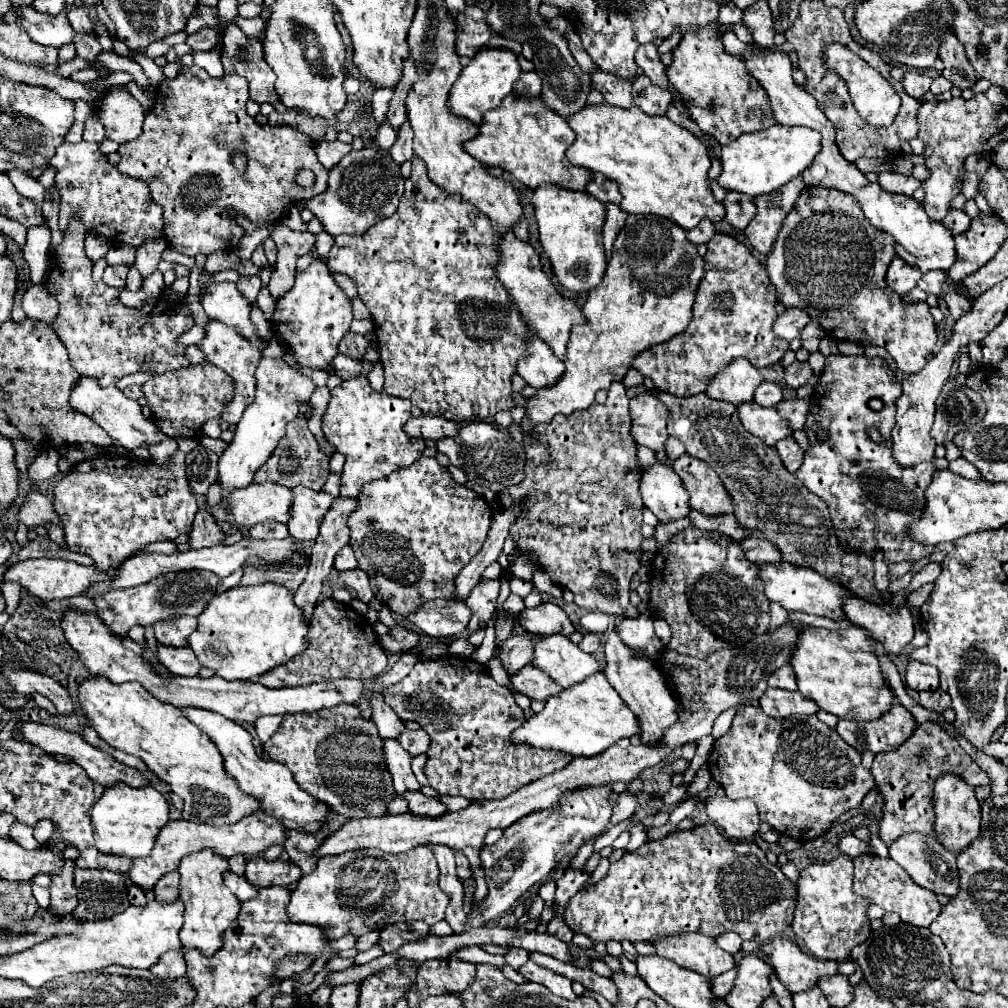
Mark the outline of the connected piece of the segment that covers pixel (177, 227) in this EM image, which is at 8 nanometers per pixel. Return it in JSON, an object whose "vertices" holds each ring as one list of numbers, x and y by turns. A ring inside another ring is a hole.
{"vertices":[[192,64,184,66,184,70,176,78,166,78,164,82,160,82,154,94,156,102,146,114,142,134,132,142,120,144,118,148,118,154,122,156,118,172,140,178,150,186,152,200,156,200,164,208,164,232,168,232,172,248,176,252,182,252,186,256,208,256,216,250,236,248,244,234,244,228,236,224,228,210,232,210,236,216,246,216,254,224,272,224,282,218,284,210,290,204,324,192,328,170,322,168,322,164,318,162,310,136,292,126,260,126,252,116,248,116,248,82,242,76,226,74,220,78,212,78,206,70],[234,150,240,150,248,156,246,174,238,174,230,164,230,154],[302,168,314,170,314,186,302,188,296,184,296,174]]}

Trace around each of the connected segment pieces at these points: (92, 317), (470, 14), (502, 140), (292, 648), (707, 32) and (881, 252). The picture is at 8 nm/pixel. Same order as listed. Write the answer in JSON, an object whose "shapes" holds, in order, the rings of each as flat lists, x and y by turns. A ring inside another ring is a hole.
{"shapes":[[[72,220,68,226,68,232,64,232,64,242,58,246,58,250,52,252,50,258,50,274,48,274,48,284,46,288,50,294,58,300,60,304,60,316,56,318,56,324,52,328,60,336,60,340,68,348,70,362,76,372,80,374,92,374,100,386,110,386,116,384,122,376,134,374,134,372,144,372,144,370,178,370,188,366,190,362,184,358,184,346,176,344,176,338,190,330,194,326,194,320,190,318,190,310,186,306,186,300,172,302,168,298,160,300,148,300,142,308,126,308,118,302,118,290,108,288,104,282,94,284,92,282,92,262,88,260,84,252,84,228,80,228,80,220]],[[476,6,466,8,456,16,456,52,458,56,472,58,476,52,480,52,482,46,490,40,492,30,486,24,484,12]],[[508,94,500,108,484,116,480,136,464,144,464,148,486,168,502,168,532,190,540,184,550,182,556,186,564,186,568,190,584,190,586,184,592,180,592,172,588,168,568,164,565,153,572,140,574,132,572,128,568,128,568,122,550,108,544,108,544,102,540,98,522,100,514,94]],[[274,582,258,586,236,586,216,594,208,608,204,608,204,612,198,616,196,632,192,632,188,638,188,646,194,650,202,666,212,668,224,680,250,680,304,652,306,630,308,626,302,620,300,608,296,608,296,604,292,602,288,588]],[[710,24,696,32,686,32,680,44,672,50,672,64,666,68,670,84,680,92,690,118,702,132,710,134,722,146,736,140,740,134,764,130,764,124,774,124,774,114,768,104,768,94,760,82,748,72,740,56,730,56,722,44,722,24]],[[812,186,804,188,792,212,788,212,784,218,772,252,766,256,766,270,772,286,776,288,778,302,782,302,786,308,796,306,806,310,810,318,816,320,822,330,838,342,848,340,860,346,886,348,896,360,898,370,904,374,916,374,926,364,926,356,936,348,936,324,926,302,904,308,900,304,900,296,896,296,896,292,884,284,884,272,888,270,892,258,892,236,872,228,850,194,844,194,836,188],[846,288,856,290,856,298,852,292,846,302,830,308,818,302,824,298,824,294,830,296,830,290,844,294]]]}

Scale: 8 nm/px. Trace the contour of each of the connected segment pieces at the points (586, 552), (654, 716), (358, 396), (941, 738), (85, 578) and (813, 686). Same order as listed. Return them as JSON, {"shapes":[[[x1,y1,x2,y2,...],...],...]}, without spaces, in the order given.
{"shapes":[[[612,382,608,388,608,398,606,404,592,404,586,410,580,412,572,412,570,416,556,416,552,420,552,424,540,424,534,426,532,432,528,432,524,436,524,454,526,454,526,466,524,466,524,480,516,486,508,486,498,494,498,500,502,504,504,510,512,510,516,504,522,504,522,512,516,516,514,524,510,526,510,536,514,538,514,544,520,552,528,552,534,554,538,558,540,568,550,576,550,580,562,588,568,588,574,594,574,602,580,608,586,610,598,610,598,612,606,612,606,614,624,614,624,616,638,616,638,610,634,606,630,606,630,580,632,576,638,572,640,558,642,558,642,500,640,500,640,464,636,458,636,442,632,440,632,436,628,436,628,428,630,428,630,414,628,414,628,396,626,396,626,388,622,382]],[[612,630,606,636,606,668,604,674,608,682,614,686,614,690,620,694,620,698,630,706,630,710,636,714,642,730,642,740,644,742,656,742,662,732,672,726,678,720,678,710,676,710,676,700,672,698,672,692,666,686,664,674,652,660,636,658,632,650,618,638,618,634]],[[358,376,342,382,332,392,326,414,322,418,322,430,326,440,346,456,342,470,342,488,338,498,356,498,362,484,376,478,386,478,392,472,414,464,424,452,424,440,416,440,404,434,402,426,412,416,408,400,388,396,386,392,372,390,368,378]],[[924,722,916,728,916,732,904,742,900,748,892,752,880,752,874,758,872,770,876,788,882,792,886,804,884,814,880,818,880,836,886,844,902,836,904,832,932,832,934,826,934,810,932,810,932,788,938,776,944,772,956,772,968,780,972,786,990,784,980,766,960,748,960,744,950,738,940,724]],[[38,558,38,560,16,562,14,566,10,566,4,574,4,582,18,582,22,588,26,588,32,596,36,596,40,600,56,600,56,598,70,598,70,596,84,594,92,582,108,580,108,576,110,576,108,572,96,572,90,566,82,566,82,564,76,564,70,560]],[[800,624,800,638,792,652,790,666,794,668,798,692,814,700,822,710,836,714,838,718,874,720,888,712,894,694,880,672,880,662,874,656,874,648,862,628,824,630]]]}

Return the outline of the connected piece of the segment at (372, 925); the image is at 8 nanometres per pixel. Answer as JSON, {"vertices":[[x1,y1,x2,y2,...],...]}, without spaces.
{"vertices":[[414,848,404,854,386,854,380,850,352,850,338,856,322,856,316,864,316,870,308,876,302,876,292,892,288,904,288,916,292,922,318,924,326,928,328,938,338,940,346,932,362,936,370,930,380,930,386,924,424,920,426,924,436,924,444,920,444,910,450,902,450,896,438,884,438,864,430,848]]}

